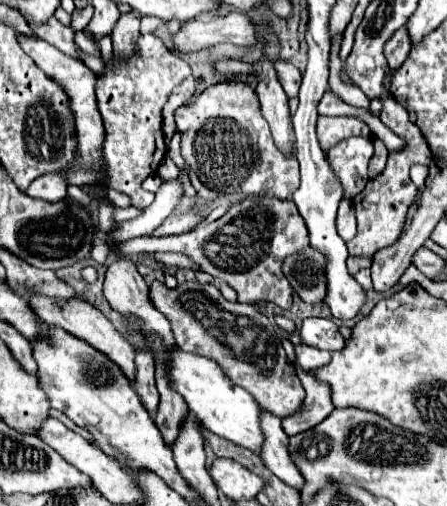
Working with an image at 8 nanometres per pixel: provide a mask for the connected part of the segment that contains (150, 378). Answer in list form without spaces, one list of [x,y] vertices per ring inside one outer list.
[[[143,353],[135,355],[135,381],[133,389],[141,397],[141,403],[149,411],[149,415],[155,415],[159,405],[159,391],[155,387],[155,361],[151,357],[143,357]]]

